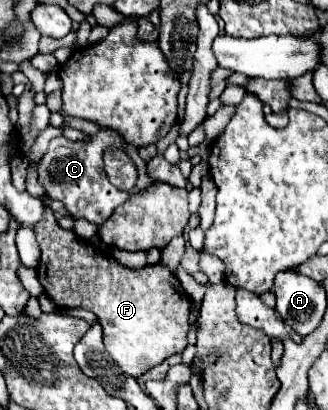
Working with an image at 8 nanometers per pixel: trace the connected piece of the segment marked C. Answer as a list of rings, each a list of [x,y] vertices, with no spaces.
[[[100,129],[96,135],[90,135],[86,141],[68,141],[66,137],[56,137],[56,139],[50,141],[48,151],[38,161],[30,163],[32,167],[36,167],[38,181],[42,183],[46,193],[52,199],[62,201],[64,209],[68,211],[68,215],[72,219],[80,219],[82,217],[82,219],[86,219],[90,223],[98,223],[100,225],[112,215],[112,211],[118,205],[122,205],[130,197],[128,191],[116,189],[108,181],[108,177],[104,173],[104,151],[108,147],[124,149],[126,155],[134,161],[134,165],[138,169],[138,183],[134,185],[132,195],[154,183],[148,177],[148,173],[146,173],[146,163],[140,159],[138,149],[134,145],[128,145],[124,139],[120,139],[118,131],[110,131],[110,129]]]

